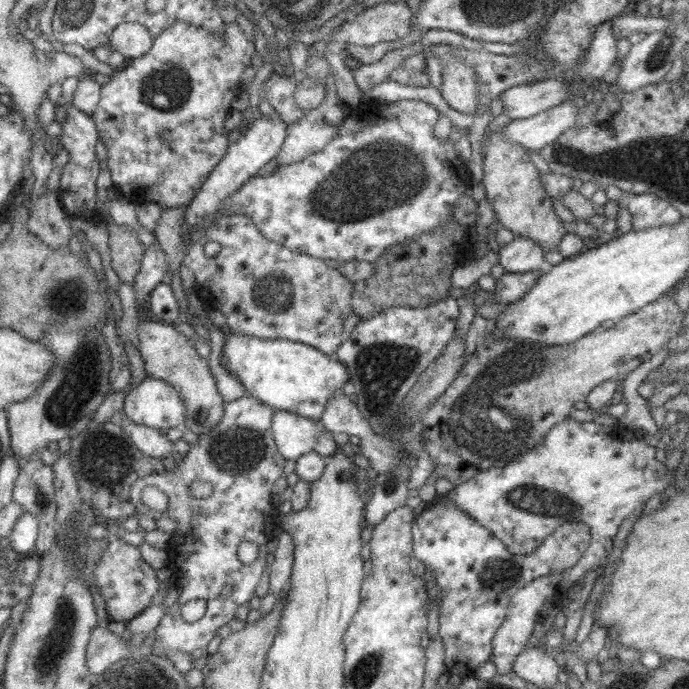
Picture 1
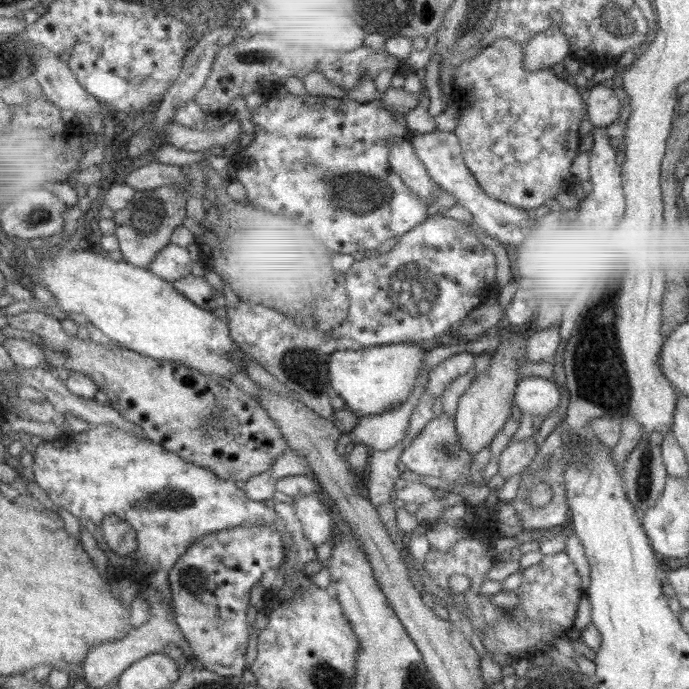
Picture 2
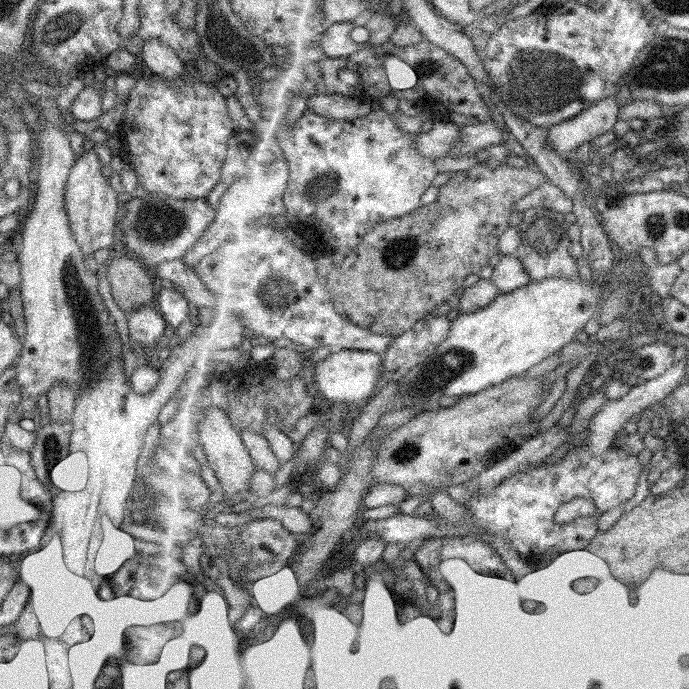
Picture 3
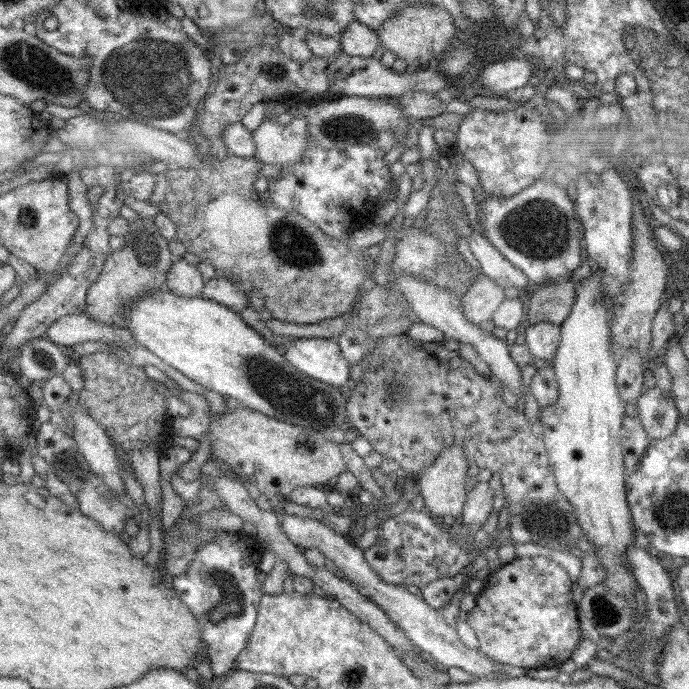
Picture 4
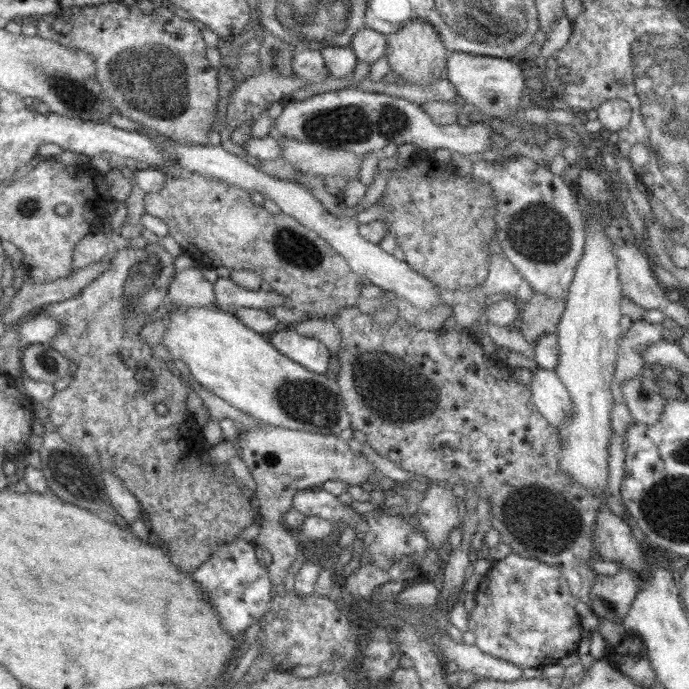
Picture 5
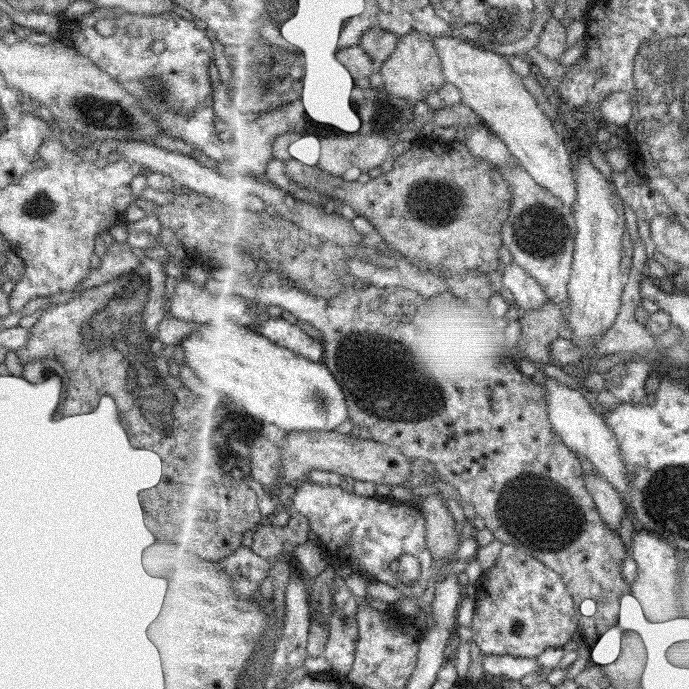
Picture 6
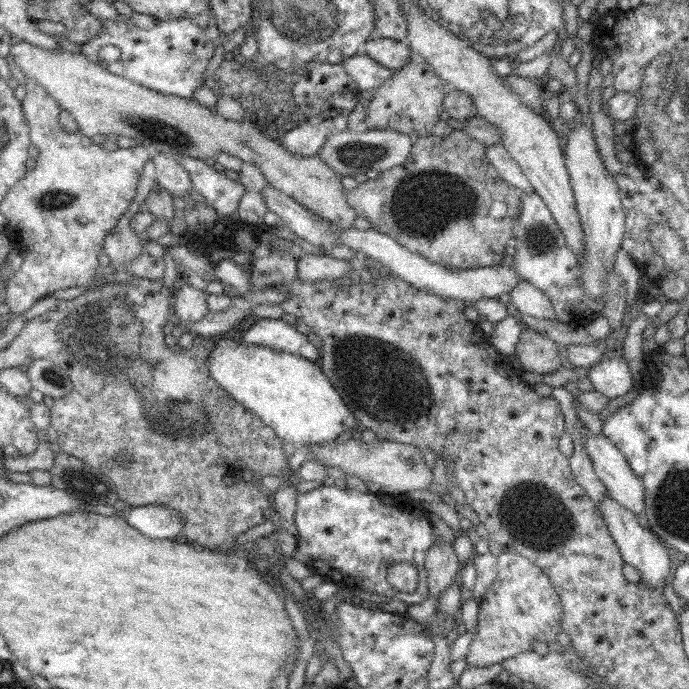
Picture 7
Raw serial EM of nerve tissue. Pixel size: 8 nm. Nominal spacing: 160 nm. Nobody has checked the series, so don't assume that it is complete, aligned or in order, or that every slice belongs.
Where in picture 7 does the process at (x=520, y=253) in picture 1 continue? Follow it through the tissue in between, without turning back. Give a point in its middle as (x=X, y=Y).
(x=190, y=305)

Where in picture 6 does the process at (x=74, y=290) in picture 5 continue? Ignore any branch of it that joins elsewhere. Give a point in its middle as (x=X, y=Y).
(x=118, y=260)

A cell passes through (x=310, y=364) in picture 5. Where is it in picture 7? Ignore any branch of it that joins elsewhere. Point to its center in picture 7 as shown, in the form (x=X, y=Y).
(x=274, y=333)

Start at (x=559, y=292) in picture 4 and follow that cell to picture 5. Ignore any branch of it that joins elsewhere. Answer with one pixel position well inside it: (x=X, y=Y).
(x=539, y=316)

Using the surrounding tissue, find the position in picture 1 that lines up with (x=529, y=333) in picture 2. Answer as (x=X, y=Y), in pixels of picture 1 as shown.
(x=159, y=333)

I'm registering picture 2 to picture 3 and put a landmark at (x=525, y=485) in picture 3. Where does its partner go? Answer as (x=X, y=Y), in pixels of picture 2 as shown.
(x=162, y=480)

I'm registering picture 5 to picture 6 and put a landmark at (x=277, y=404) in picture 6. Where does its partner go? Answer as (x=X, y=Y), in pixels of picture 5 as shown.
(x=276, y=409)

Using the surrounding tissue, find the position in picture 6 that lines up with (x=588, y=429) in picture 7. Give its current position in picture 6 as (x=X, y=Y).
(x=589, y=424)

